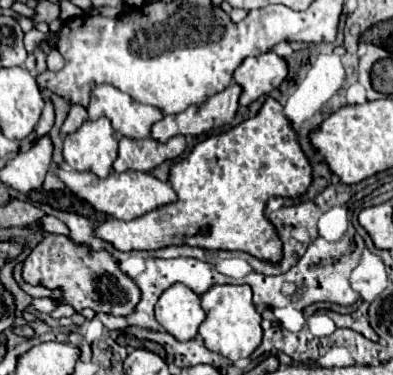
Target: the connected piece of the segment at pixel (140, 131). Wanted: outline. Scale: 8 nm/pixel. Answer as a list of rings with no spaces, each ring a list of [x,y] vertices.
[[[101,84],[93,88],[91,104],[87,112],[89,112],[89,120],[109,118],[115,132],[131,140],[147,138],[151,134],[151,126],[159,122],[159,118],[163,118],[159,108],[139,104],[129,94],[109,84]]]

